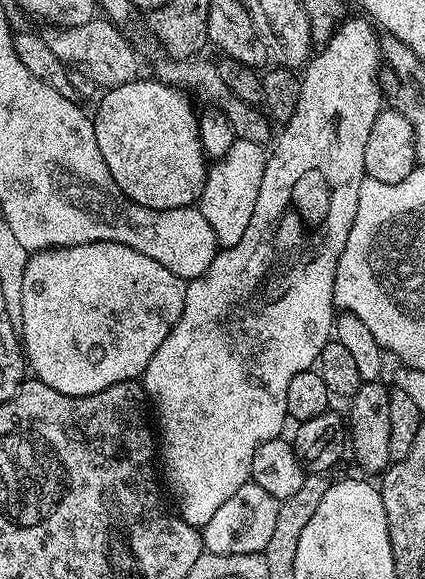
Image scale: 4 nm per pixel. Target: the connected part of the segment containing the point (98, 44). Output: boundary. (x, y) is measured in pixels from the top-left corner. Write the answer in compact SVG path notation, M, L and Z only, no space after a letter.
M96 16L91 21L80 26L48 25L42 31L42 36L49 49L68 68L74 68L78 73L89 76L96 87L110 88L126 82L133 82L140 77L140 55L129 39L118 30L112 22L102 16Z

